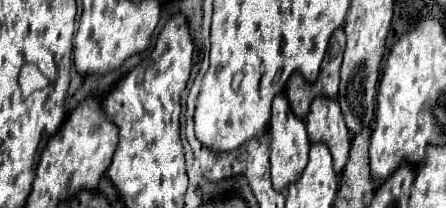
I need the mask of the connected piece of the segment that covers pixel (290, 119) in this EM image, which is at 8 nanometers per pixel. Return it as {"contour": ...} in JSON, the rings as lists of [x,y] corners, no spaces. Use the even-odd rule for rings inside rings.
{"contour":[[[277,94],[273,100],[269,134],[271,134],[271,180],[275,190],[283,190],[287,188],[287,184],[291,184],[291,180],[295,182],[299,178],[301,168],[305,168],[307,164],[307,152],[311,146],[305,130],[305,122],[293,114],[285,94]]]}

